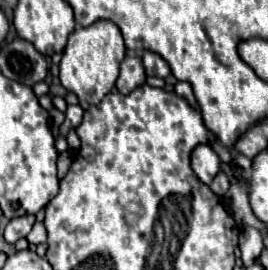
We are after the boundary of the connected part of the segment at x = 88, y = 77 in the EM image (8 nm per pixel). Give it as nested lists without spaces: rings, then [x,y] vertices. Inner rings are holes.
[[[100,20],[86,28],[76,28],[68,38],[68,44],[60,60],[60,82],[66,90],[74,92],[80,104],[100,104],[100,100],[114,88],[120,62],[126,56],[126,46],[120,30],[106,20]]]

